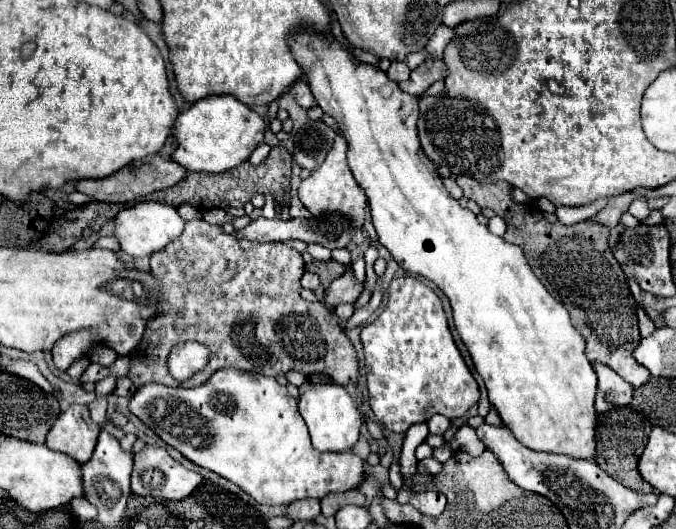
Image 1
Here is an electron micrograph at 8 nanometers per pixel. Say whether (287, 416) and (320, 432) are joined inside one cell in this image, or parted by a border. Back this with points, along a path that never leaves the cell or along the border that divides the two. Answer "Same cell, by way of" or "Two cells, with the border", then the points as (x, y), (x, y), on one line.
Two cells, with the border (299, 410), (301, 417), (303, 417), (307, 424), (311, 443), (317, 451), (340, 453), (351, 450)

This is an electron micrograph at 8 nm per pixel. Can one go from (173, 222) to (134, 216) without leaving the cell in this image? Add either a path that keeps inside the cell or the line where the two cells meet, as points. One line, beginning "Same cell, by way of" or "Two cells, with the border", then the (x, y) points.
Same cell, by way of (133, 219)

